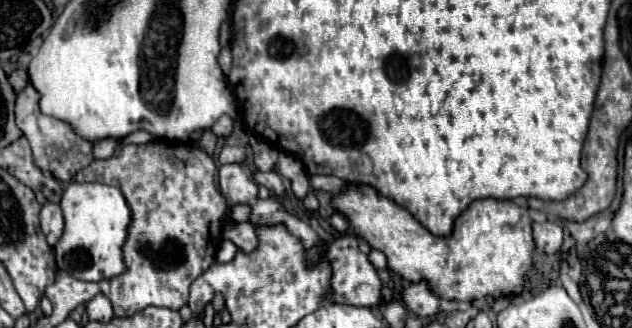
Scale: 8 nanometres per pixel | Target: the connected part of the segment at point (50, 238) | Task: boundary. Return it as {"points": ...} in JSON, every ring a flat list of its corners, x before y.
{"points":[[46,202,42,206,40,226,42,226,42,232,46,236,46,242,50,246,54,246,58,242,58,238,62,236,62,230,64,230,64,218,62,218,62,210,58,204]]}

